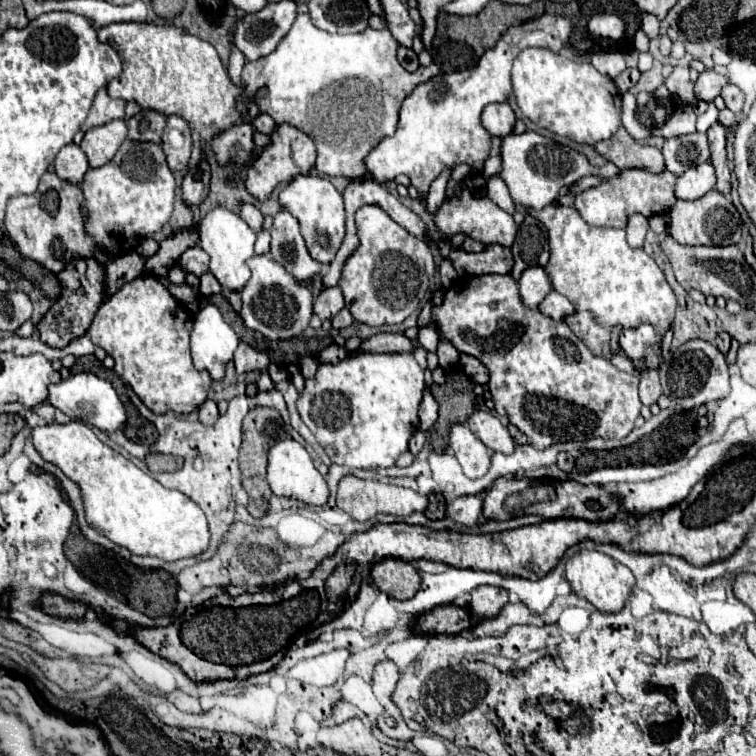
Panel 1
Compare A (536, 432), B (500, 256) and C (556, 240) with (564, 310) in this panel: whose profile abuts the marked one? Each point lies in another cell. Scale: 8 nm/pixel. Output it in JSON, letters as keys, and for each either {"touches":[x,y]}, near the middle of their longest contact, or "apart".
{"A":{"touches":[549,316]},"B":"apart","C":{"touches":[569,301]}}

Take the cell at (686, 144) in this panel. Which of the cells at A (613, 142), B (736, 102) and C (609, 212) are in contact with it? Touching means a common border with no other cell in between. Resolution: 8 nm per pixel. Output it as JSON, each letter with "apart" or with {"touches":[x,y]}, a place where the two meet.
{"A":{"touches":[663,157]},"B":"apart","C":{"touches":[671,172]}}

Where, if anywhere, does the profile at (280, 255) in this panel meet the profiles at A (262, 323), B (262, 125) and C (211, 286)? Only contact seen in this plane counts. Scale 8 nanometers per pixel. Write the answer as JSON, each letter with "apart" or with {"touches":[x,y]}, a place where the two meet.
{"A":{"touches":[287,270]},"B":"apart","C":"apart"}

